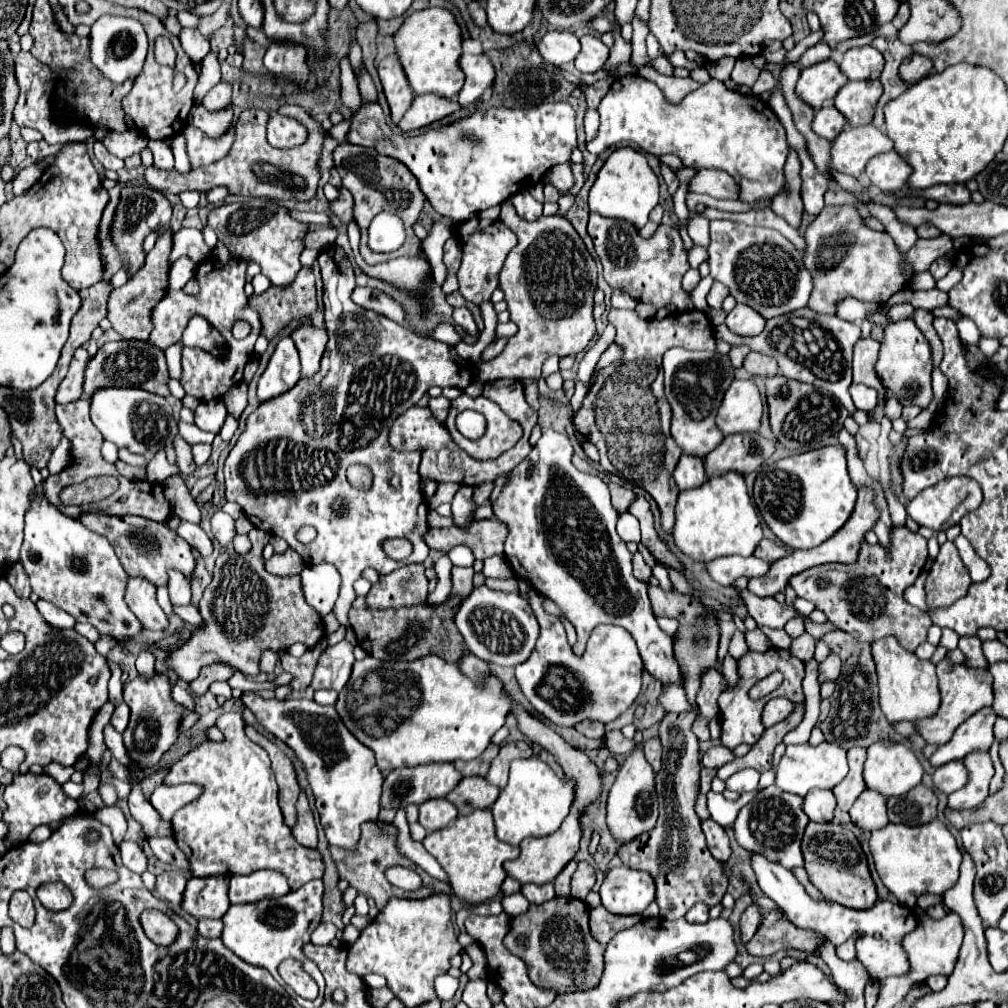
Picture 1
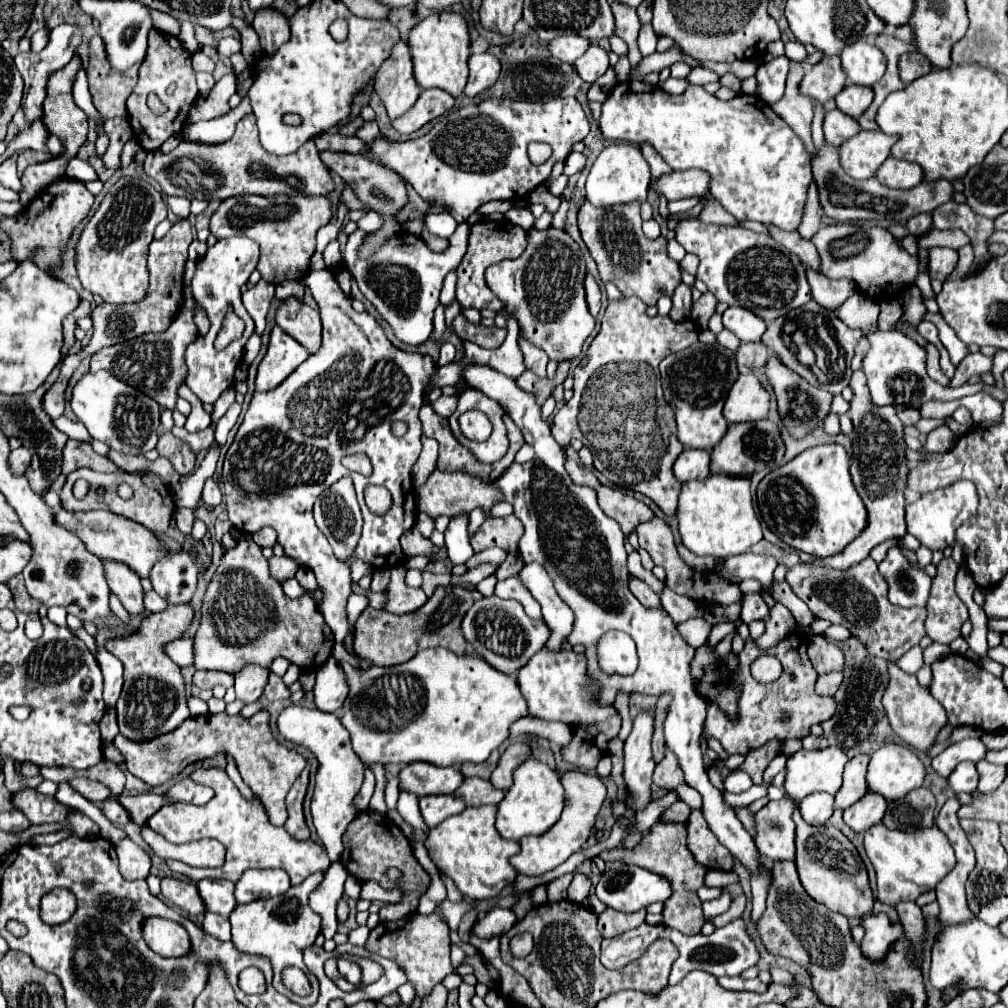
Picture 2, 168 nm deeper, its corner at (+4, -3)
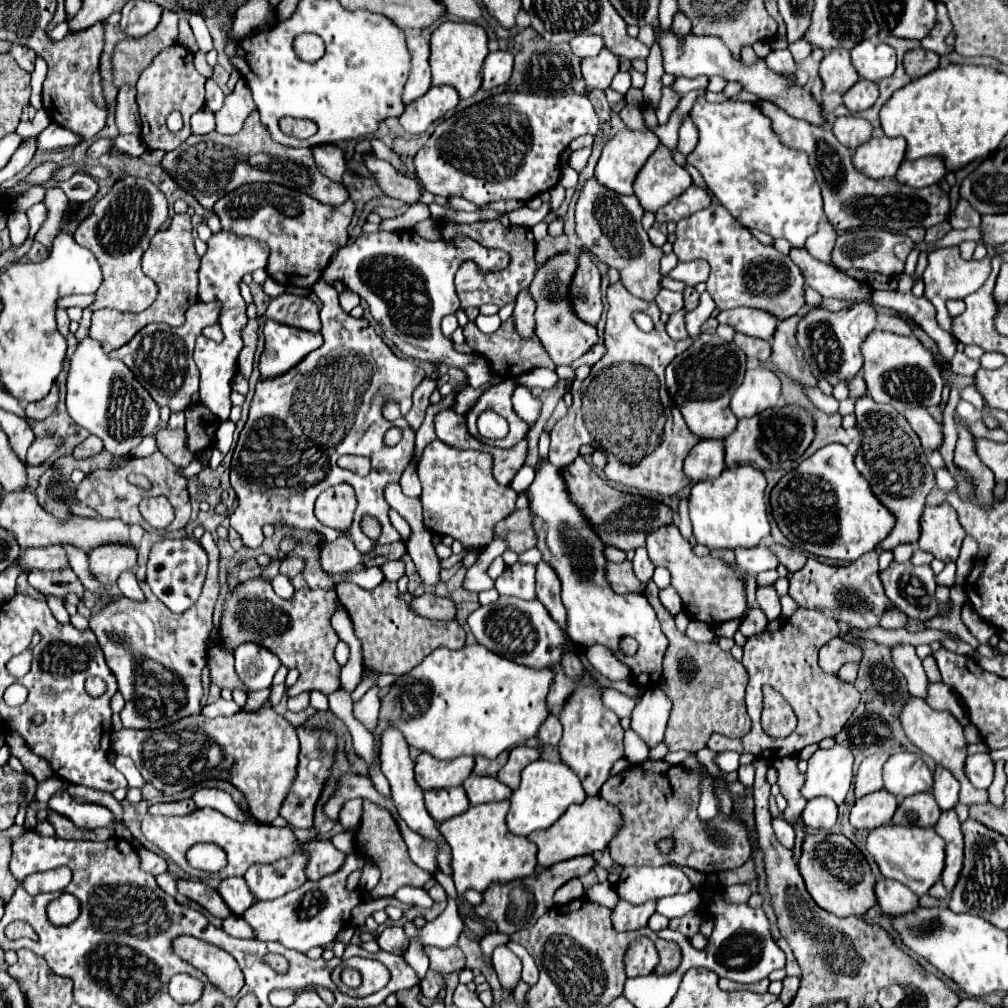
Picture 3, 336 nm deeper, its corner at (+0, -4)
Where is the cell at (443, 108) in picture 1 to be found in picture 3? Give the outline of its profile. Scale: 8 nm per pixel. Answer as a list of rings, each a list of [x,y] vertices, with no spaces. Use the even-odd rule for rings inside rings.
[[[441,85],[441,87],[431,87],[423,97],[417,101],[409,103],[399,117],[399,123],[407,133],[419,135],[427,131],[427,127],[437,121],[441,115],[451,111],[459,103],[459,95],[453,87]]]

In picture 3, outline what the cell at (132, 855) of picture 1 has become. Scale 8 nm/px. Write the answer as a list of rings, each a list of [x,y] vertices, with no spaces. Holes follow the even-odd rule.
[[[137,847],[135,851],[137,851],[137,855],[139,855],[139,867],[141,867],[143,871],[147,871],[147,873],[151,873],[151,875],[161,875],[161,873],[167,871],[167,863],[165,863],[163,857],[155,855],[153,851],[149,851],[149,849],[145,849],[145,847]]]

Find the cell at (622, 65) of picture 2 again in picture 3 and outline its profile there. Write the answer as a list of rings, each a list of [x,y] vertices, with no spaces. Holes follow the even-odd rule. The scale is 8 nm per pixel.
[[[619,71],[619,73],[613,77],[611,89],[619,91],[621,95],[625,95],[625,93],[629,91],[629,87],[631,87],[631,77],[629,77],[629,73],[623,73],[623,71]]]

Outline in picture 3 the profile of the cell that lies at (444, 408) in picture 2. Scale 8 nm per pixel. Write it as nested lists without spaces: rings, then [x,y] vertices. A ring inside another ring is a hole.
[[[463,387],[461,391],[457,391],[457,403],[453,403],[453,411],[457,411],[459,415],[465,415],[469,411],[469,407],[473,407],[473,403],[479,399],[479,395],[485,391],[487,387],[481,389],[473,389],[473,387]]]

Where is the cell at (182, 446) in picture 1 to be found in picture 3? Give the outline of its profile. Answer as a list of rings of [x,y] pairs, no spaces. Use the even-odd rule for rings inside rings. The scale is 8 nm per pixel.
[[[169,427],[159,429],[157,435],[155,435],[155,439],[157,439],[159,451],[161,451],[173,465],[177,465],[177,467],[183,469],[183,467],[187,467],[187,465],[195,459],[195,455],[189,451],[187,435],[185,435],[183,429],[177,429],[177,431],[173,431],[173,429],[169,429]]]

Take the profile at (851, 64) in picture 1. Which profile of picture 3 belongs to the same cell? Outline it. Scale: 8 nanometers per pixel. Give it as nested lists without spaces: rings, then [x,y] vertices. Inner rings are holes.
[[[861,41],[851,49],[851,61],[861,79],[881,81],[895,71],[895,51],[893,47],[879,41]]]

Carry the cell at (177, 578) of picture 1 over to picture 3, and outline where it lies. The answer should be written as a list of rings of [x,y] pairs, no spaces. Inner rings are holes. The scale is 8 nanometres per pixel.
[[[189,537],[161,539],[151,549],[145,583],[151,587],[153,595],[157,599],[161,599],[173,613],[183,613],[201,595],[205,571],[207,571],[207,553],[197,541],[193,541]]]

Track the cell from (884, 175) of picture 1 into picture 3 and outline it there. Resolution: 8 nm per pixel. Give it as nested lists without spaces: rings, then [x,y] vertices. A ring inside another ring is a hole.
[[[929,157],[929,159],[917,159],[917,161],[903,161],[897,169],[897,181],[907,187],[929,187],[933,183],[939,183],[945,177],[945,167],[941,159]]]

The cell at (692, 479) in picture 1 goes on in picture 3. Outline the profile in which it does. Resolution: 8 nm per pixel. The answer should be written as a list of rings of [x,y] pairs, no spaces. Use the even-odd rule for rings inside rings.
[[[699,441],[687,455],[683,471],[691,481],[715,479],[725,469],[723,441]]]

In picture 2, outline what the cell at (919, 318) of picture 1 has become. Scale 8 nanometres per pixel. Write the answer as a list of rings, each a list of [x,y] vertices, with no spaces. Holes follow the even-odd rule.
[[[929,344],[925,350],[927,350],[927,372],[929,372],[929,376],[931,376],[935,382],[939,382],[941,386],[949,386],[951,378],[947,378],[947,376],[941,372],[941,368],[939,368],[939,352],[937,352],[937,348],[933,348],[933,346]]]

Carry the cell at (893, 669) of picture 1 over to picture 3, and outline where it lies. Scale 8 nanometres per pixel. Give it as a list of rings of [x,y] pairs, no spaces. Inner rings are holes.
[[[909,697],[905,701],[905,707],[901,709],[901,723],[903,723],[903,729],[905,729],[905,735],[911,739],[911,743],[915,747],[919,747],[925,755],[929,755],[935,763],[947,767],[955,777],[957,781],[961,783],[961,791],[959,791],[959,803],[965,803],[965,805],[971,805],[971,803],[985,803],[987,801],[987,791],[981,791],[981,789],[975,789],[969,779],[965,777],[963,773],[963,763],[965,763],[965,737],[963,737],[963,727],[961,723],[949,713],[949,711],[935,711],[931,709],[923,699],[917,699],[917,697]]]

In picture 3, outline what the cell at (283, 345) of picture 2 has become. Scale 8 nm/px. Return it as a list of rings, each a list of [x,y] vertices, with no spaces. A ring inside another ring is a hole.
[[[267,321],[265,325],[265,351],[261,353],[261,379],[275,379],[291,371],[305,355],[321,347],[321,333],[309,333],[295,327]]]

